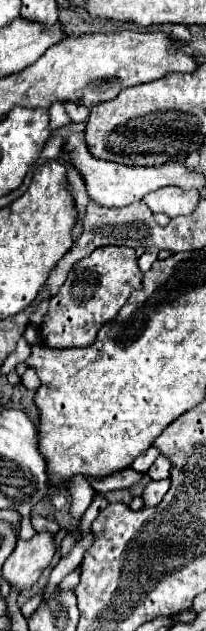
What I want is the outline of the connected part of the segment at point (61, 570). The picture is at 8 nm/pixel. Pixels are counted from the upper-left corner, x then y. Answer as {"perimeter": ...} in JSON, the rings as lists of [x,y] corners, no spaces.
{"perimeter":[[[89,531],[87,535],[83,535],[81,541],[77,541],[77,545],[59,561],[59,565],[53,567],[49,585],[47,585],[47,589],[45,589],[45,597],[51,597],[51,595],[55,593],[55,589],[57,589],[57,585],[63,581],[63,577],[65,577],[67,573],[71,573],[71,571],[81,563],[85,551],[93,545],[91,541],[93,541],[93,531]]]}

